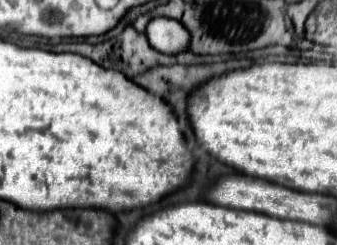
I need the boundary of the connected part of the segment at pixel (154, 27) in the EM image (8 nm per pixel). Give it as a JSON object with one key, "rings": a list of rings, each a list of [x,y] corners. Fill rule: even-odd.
{"rings":[[[153,19],[147,27],[147,39],[153,49],[165,55],[179,55],[189,49],[189,31],[173,19]]]}

